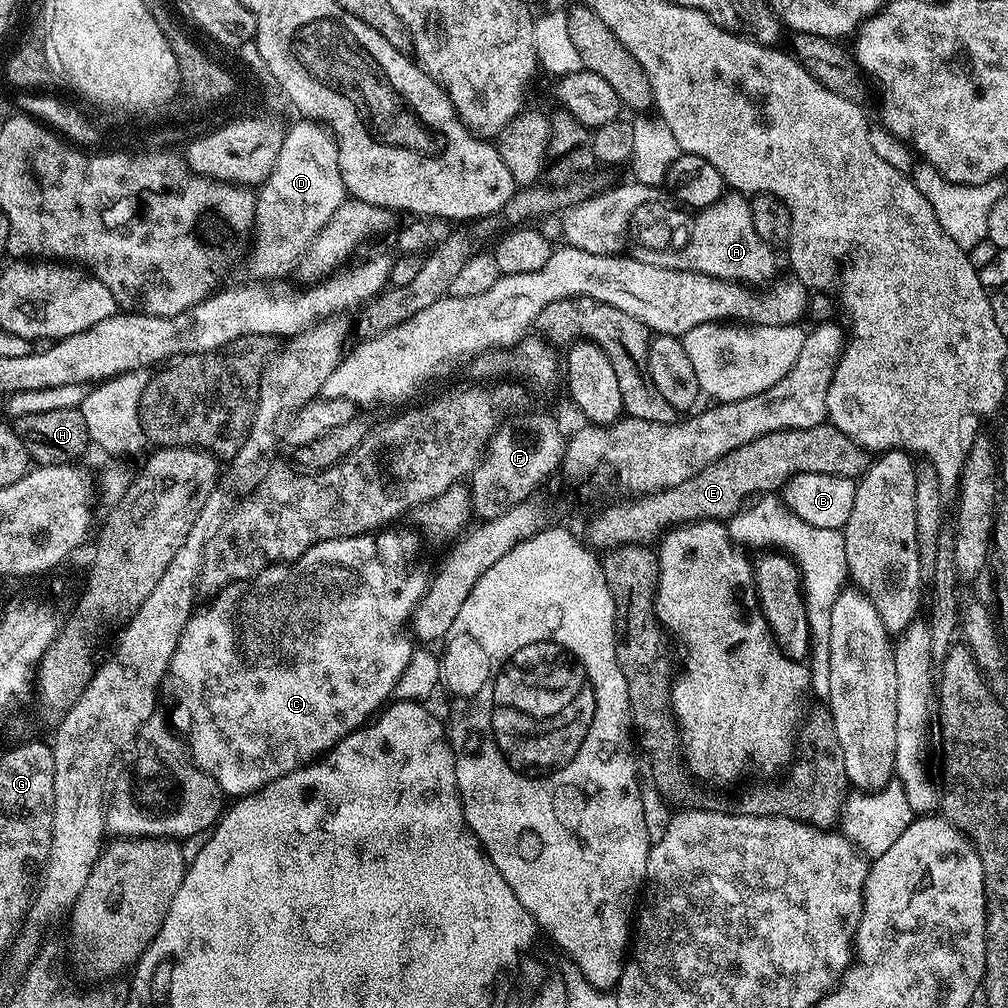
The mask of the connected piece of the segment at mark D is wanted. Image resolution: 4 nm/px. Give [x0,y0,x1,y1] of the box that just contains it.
[248,118,346,282]

